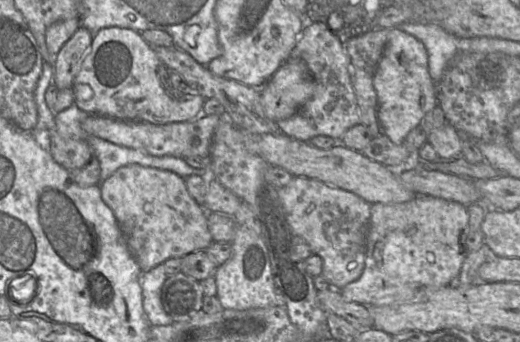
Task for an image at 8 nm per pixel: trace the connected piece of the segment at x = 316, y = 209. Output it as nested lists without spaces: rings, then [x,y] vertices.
[[[293,176],[286,186],[277,188],[277,192],[293,235],[302,237],[312,254],[322,258],[321,275],[331,288],[341,290],[347,284],[357,280],[365,266],[371,205],[352,192],[306,177]]]

